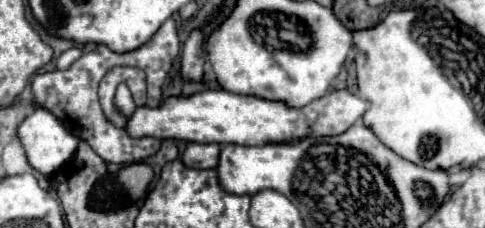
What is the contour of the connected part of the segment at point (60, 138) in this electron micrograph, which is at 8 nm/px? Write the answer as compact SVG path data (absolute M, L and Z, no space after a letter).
M36 107L34 113L24 119L24 123L18 129L18 137L20 137L22 145L24 145L28 163L36 171L40 171L44 175L52 175L62 165L66 165L68 161L72 161L74 153L76 153L76 147L78 147L78 137L74 137L72 133L68 133L64 129L64 125L60 125L60 121L52 113L48 113L46 109L42 109L42 107Z

